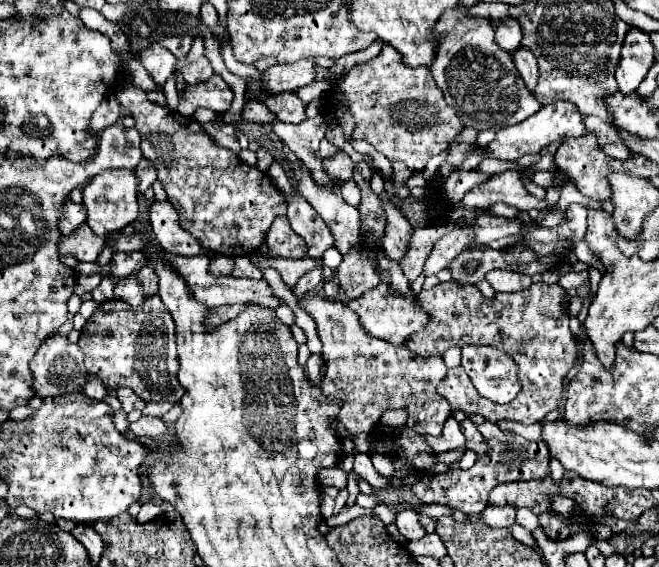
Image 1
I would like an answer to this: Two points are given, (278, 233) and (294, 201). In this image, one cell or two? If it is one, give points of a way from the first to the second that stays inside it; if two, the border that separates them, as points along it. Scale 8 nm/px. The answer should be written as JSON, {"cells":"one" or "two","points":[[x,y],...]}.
{"cells":"two","points":[[286,214],[292,229],[298,233],[303,242],[305,242],[306,247],[308,247],[307,256]]}

